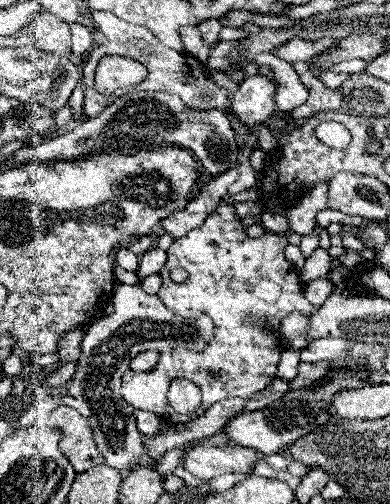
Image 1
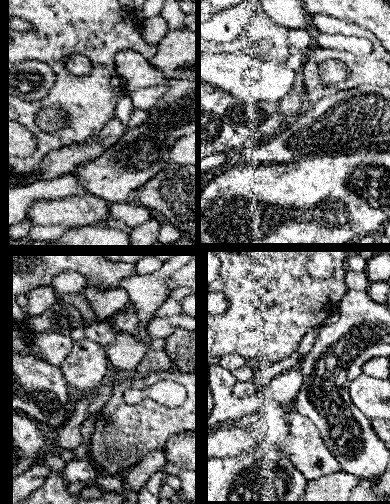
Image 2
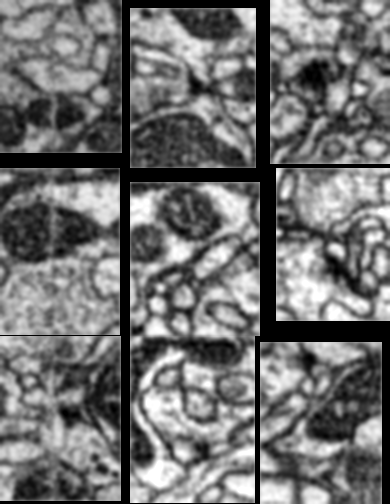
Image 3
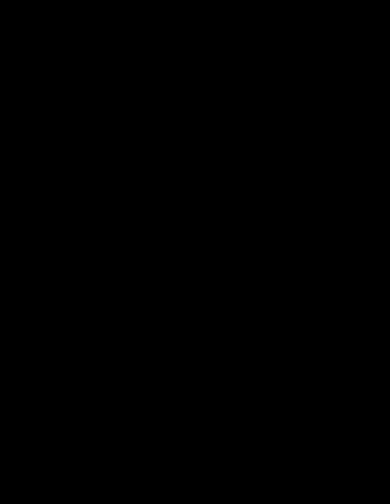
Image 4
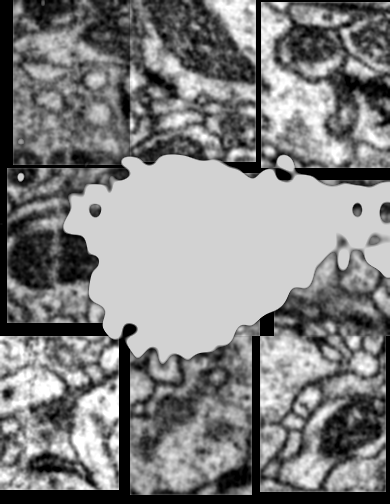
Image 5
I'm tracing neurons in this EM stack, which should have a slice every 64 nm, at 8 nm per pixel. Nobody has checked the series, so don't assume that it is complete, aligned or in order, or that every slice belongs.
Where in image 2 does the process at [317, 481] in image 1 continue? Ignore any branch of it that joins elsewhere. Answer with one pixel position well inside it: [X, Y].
[141, 238]

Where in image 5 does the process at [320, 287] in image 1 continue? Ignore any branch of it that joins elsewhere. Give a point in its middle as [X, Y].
[335, 338]

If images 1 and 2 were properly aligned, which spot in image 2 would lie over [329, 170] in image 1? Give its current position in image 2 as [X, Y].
[162, 429]

